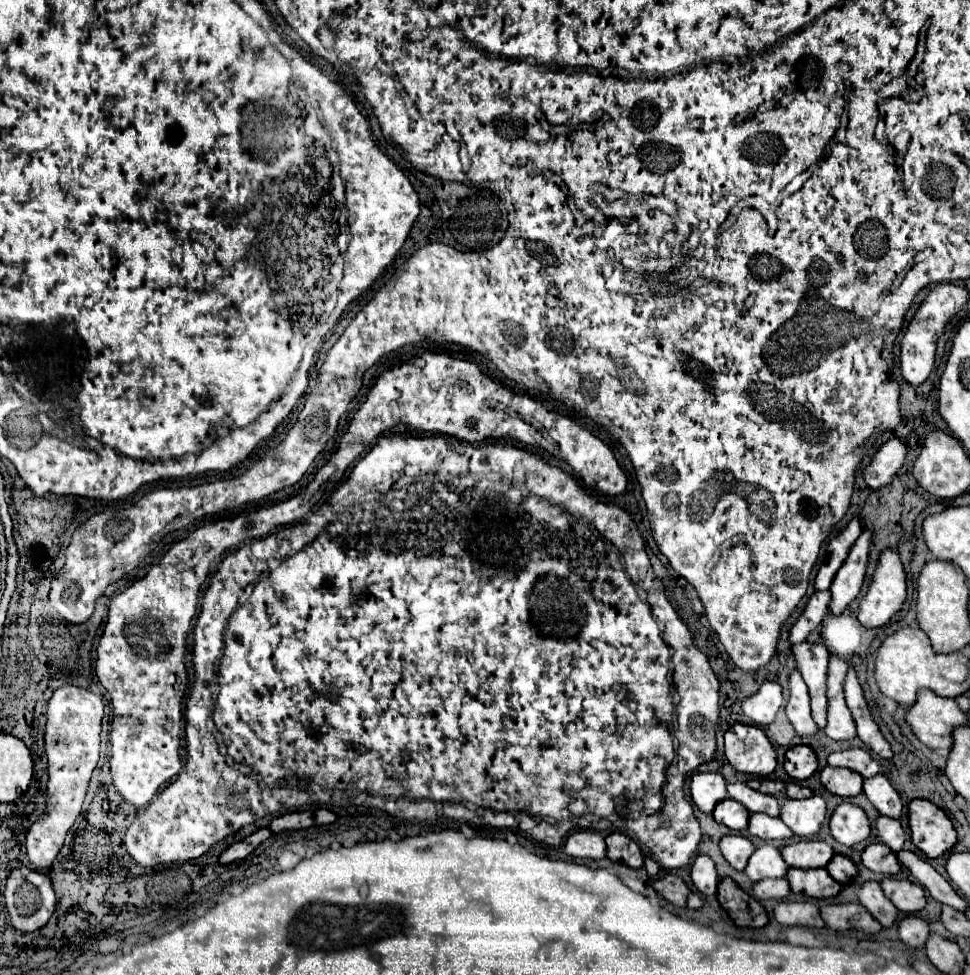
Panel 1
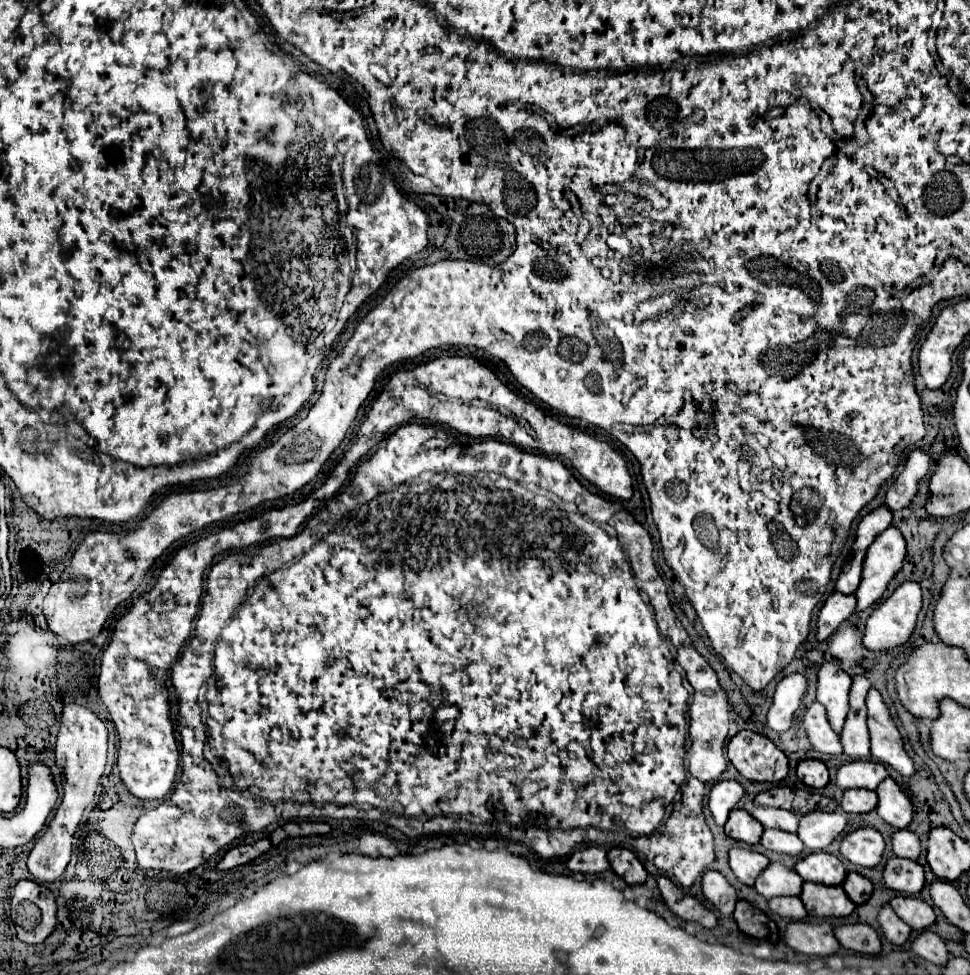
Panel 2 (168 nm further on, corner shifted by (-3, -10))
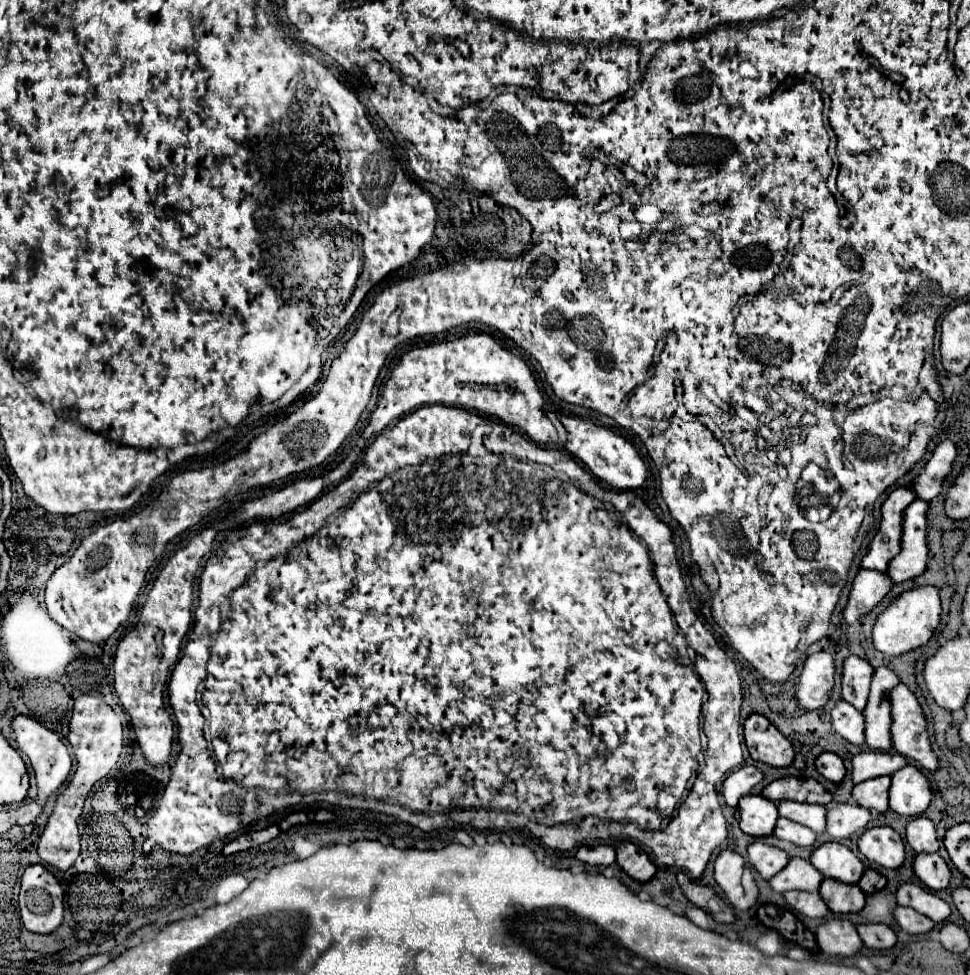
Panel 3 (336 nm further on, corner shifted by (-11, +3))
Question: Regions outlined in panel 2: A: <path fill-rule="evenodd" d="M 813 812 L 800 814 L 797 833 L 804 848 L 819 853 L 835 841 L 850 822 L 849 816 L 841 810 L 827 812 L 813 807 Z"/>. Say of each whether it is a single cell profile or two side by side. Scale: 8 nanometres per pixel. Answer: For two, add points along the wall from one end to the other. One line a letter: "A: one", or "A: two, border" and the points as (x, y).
A: one

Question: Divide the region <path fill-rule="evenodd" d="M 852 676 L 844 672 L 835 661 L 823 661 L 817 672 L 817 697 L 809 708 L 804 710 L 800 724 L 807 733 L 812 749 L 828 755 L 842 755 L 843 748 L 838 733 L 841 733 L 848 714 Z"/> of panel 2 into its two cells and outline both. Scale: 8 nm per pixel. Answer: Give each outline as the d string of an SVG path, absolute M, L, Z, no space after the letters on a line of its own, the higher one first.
M823 661L817 672L817 697L816 702L820 702L826 708L827 721L829 722L833 732L841 733L844 720L848 714L850 696L850 687L852 676L844 672L835 661Z
M813 702L804 710L800 724L807 733L812 749L828 755L843 754L839 735L833 732L827 721L826 708L820 702Z

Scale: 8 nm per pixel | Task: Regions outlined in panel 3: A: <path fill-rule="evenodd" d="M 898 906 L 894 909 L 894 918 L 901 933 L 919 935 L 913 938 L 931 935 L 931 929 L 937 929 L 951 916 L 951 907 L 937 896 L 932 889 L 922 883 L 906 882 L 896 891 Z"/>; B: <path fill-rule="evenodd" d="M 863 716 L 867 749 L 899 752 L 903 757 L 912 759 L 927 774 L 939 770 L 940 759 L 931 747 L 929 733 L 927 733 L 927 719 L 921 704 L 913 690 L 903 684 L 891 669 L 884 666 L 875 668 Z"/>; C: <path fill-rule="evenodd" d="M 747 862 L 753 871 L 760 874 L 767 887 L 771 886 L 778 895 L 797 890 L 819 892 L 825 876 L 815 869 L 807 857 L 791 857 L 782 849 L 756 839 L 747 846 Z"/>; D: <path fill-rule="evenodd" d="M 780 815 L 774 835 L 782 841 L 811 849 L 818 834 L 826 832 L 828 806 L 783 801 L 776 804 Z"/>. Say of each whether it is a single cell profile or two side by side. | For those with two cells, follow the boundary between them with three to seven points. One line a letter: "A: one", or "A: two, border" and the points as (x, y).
A: two, border (898, 905), (910, 906), (928, 916), (938, 925)
B: two, border (901, 683), (889, 694), (891, 705), (890, 735), (893, 750)
C: two, border (791, 857), (788, 863), (765, 883)
D: two, border (780, 816), (804, 824), (817, 834)

